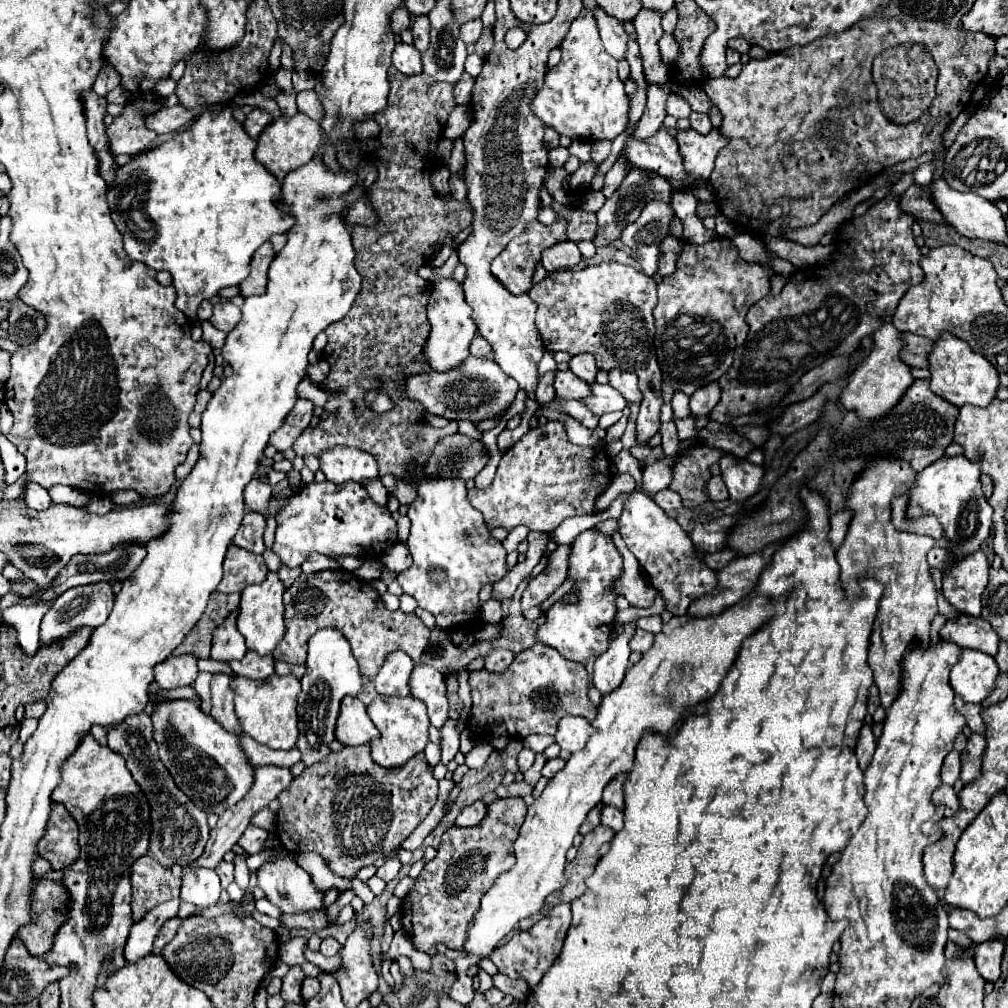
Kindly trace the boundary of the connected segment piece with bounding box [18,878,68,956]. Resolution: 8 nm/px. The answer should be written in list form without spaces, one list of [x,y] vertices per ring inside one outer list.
[[[42,878],[32,892],[32,906],[38,906],[38,918],[32,912],[30,924],[22,926],[18,936],[34,956],[44,956],[52,946],[56,930],[62,926],[68,914],[68,892],[64,886]]]

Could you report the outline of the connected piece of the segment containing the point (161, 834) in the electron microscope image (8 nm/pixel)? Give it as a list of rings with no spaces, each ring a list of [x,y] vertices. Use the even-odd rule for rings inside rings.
[[[146,712],[136,714],[136,718],[128,718],[124,726],[116,726],[116,730],[108,730],[108,748],[120,752],[126,758],[126,766],[148,796],[152,808],[152,834],[150,834],[150,854],[162,864],[186,866],[200,858],[204,846],[208,842],[210,828],[206,824],[206,814],[192,804],[192,800],[180,792],[170,778],[168,770],[162,766],[156,750],[156,742],[152,740],[152,720]]]

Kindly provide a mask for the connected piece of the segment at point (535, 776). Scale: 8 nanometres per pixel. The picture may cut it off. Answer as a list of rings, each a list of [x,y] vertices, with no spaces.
[[[536,754],[536,760],[534,760],[534,764],[532,764],[532,768],[524,774],[524,782],[528,782],[528,784],[536,784],[538,780],[540,780],[540,770],[542,770],[542,766],[546,764],[546,758],[542,756],[542,754]]]

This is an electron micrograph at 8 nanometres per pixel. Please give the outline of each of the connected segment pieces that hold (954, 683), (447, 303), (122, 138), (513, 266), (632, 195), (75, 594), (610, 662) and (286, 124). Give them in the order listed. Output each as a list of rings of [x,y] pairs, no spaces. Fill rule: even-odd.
[[[962,650],[960,662],[950,672],[950,686],[964,702],[982,704],[996,688],[998,674],[1000,670],[992,656],[978,650]]]
[[[444,278],[434,284],[434,292],[428,302],[428,320],[430,320],[430,336],[424,344],[424,360],[434,372],[448,372],[460,366],[470,356],[470,342],[476,336],[476,322],[472,320],[472,308],[464,300],[462,286],[454,278]]]
[[[120,114],[106,128],[112,154],[136,154],[150,144],[156,134],[144,126],[144,116],[140,114]]]
[[[558,216],[558,220],[556,220],[552,226],[544,226],[544,224],[540,224],[540,222],[532,222],[522,236],[514,238],[514,240],[498,254],[498,258],[492,262],[492,274],[494,274],[512,294],[524,294],[524,292],[528,292],[530,286],[532,286],[530,282],[532,282],[534,266],[536,266],[536,262],[540,260],[542,250],[548,248],[548,246],[554,246],[556,242],[566,240],[566,226],[568,226],[568,224],[566,224],[564,218],[560,218],[560,216]]]
[[[632,168],[616,194],[612,194],[596,214],[598,236],[594,238],[594,244],[608,246],[612,240],[620,238],[622,228],[640,216],[640,210],[644,210],[650,198],[654,198],[650,174],[640,168]]]
[[[96,582],[96,584],[70,588],[62,596],[58,596],[54,606],[46,612],[46,616],[40,624],[40,640],[44,644],[50,644],[50,642],[56,642],[56,640],[72,634],[80,626],[98,628],[106,622],[112,606],[114,606],[114,592],[112,592],[112,586],[108,582]]]
[[[630,620],[624,628],[624,634],[616,636],[610,642],[610,648],[596,658],[594,662],[594,686],[600,690],[600,694],[610,694],[622,684],[622,678],[628,668],[628,640],[632,638],[632,632],[636,630],[636,620]]]
[[[296,112],[292,118],[280,116],[278,120],[270,122],[262,130],[262,134],[256,142],[258,142],[256,152],[254,152],[256,160],[262,166],[266,166],[278,180],[282,180],[290,170],[296,170],[296,168],[300,168],[300,166],[304,166],[306,162],[312,160],[312,156],[316,154],[318,144],[322,142],[322,128],[316,120],[308,118],[302,112]]]

